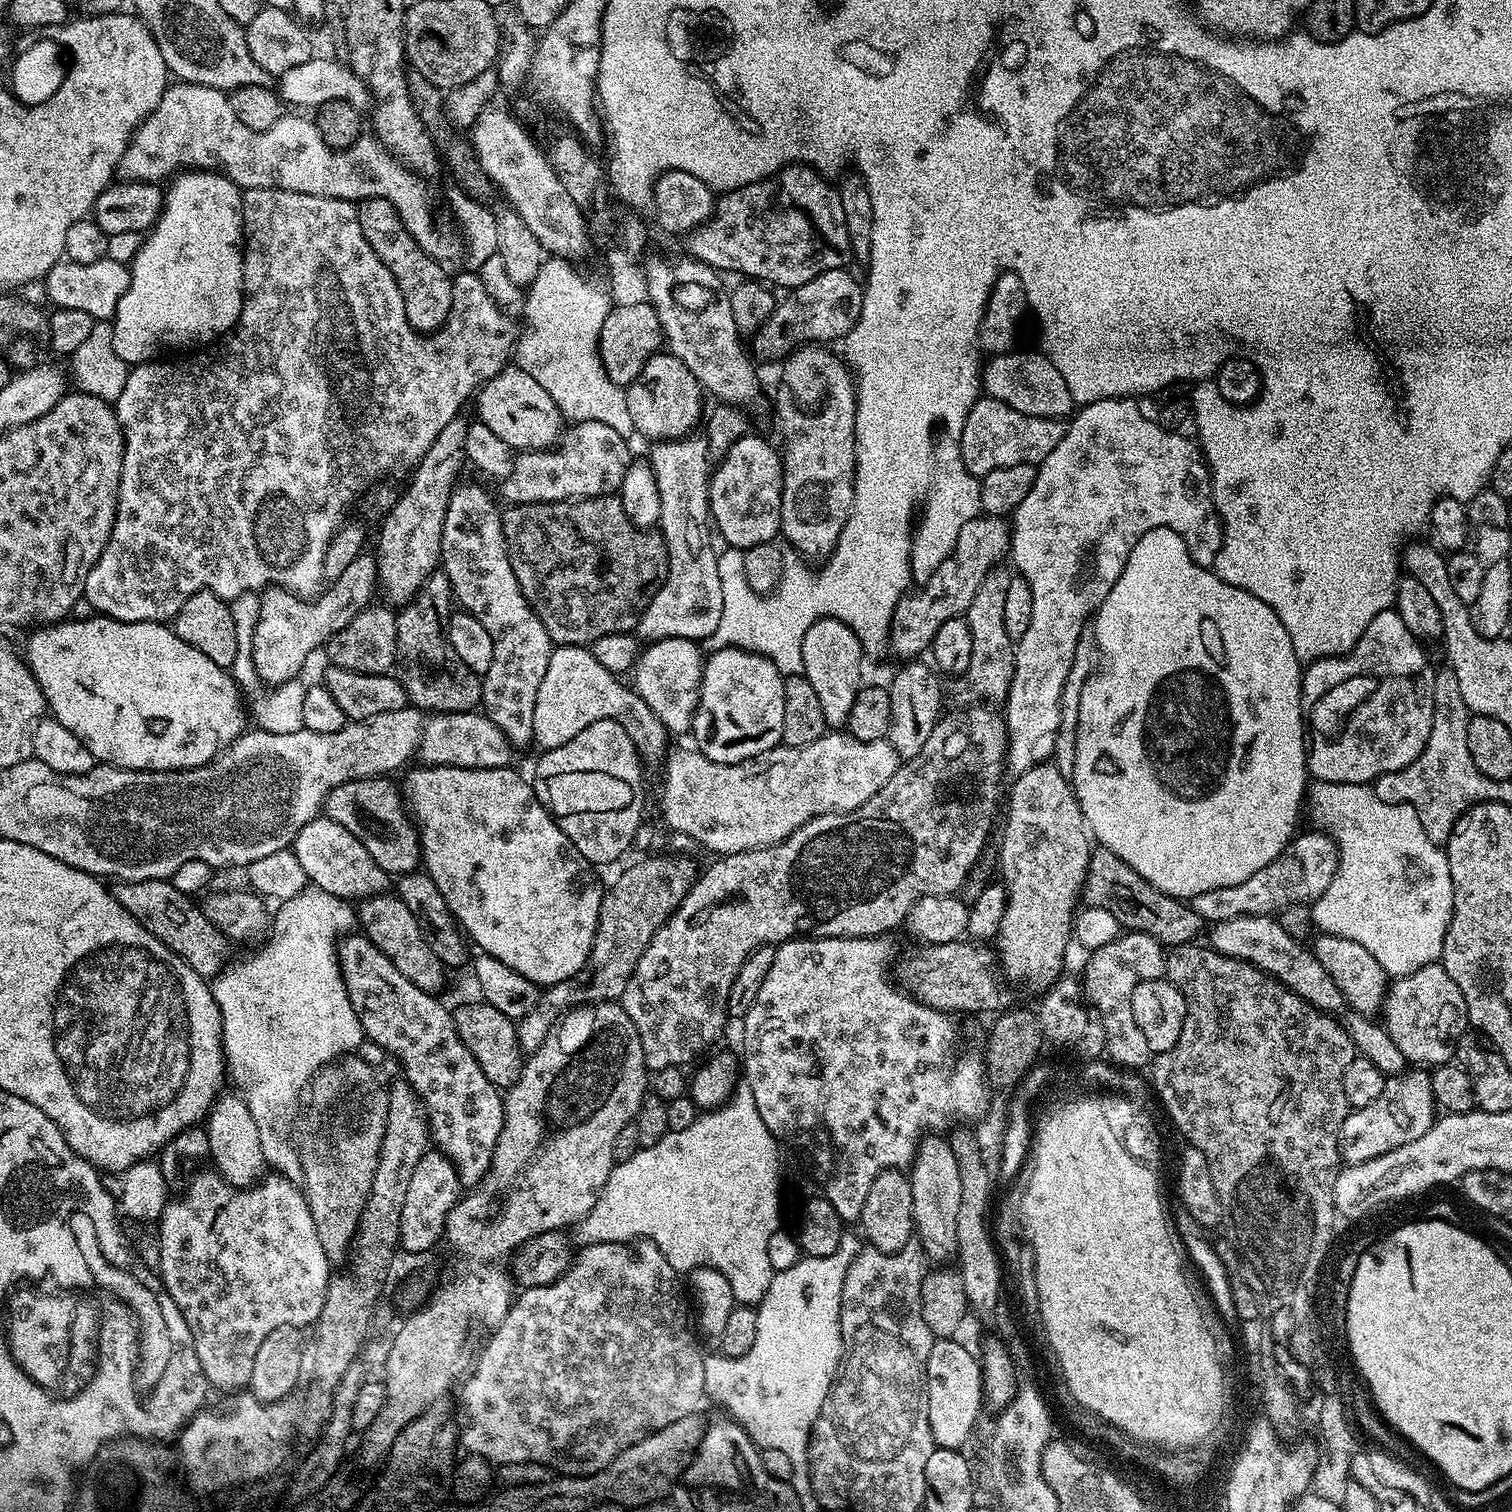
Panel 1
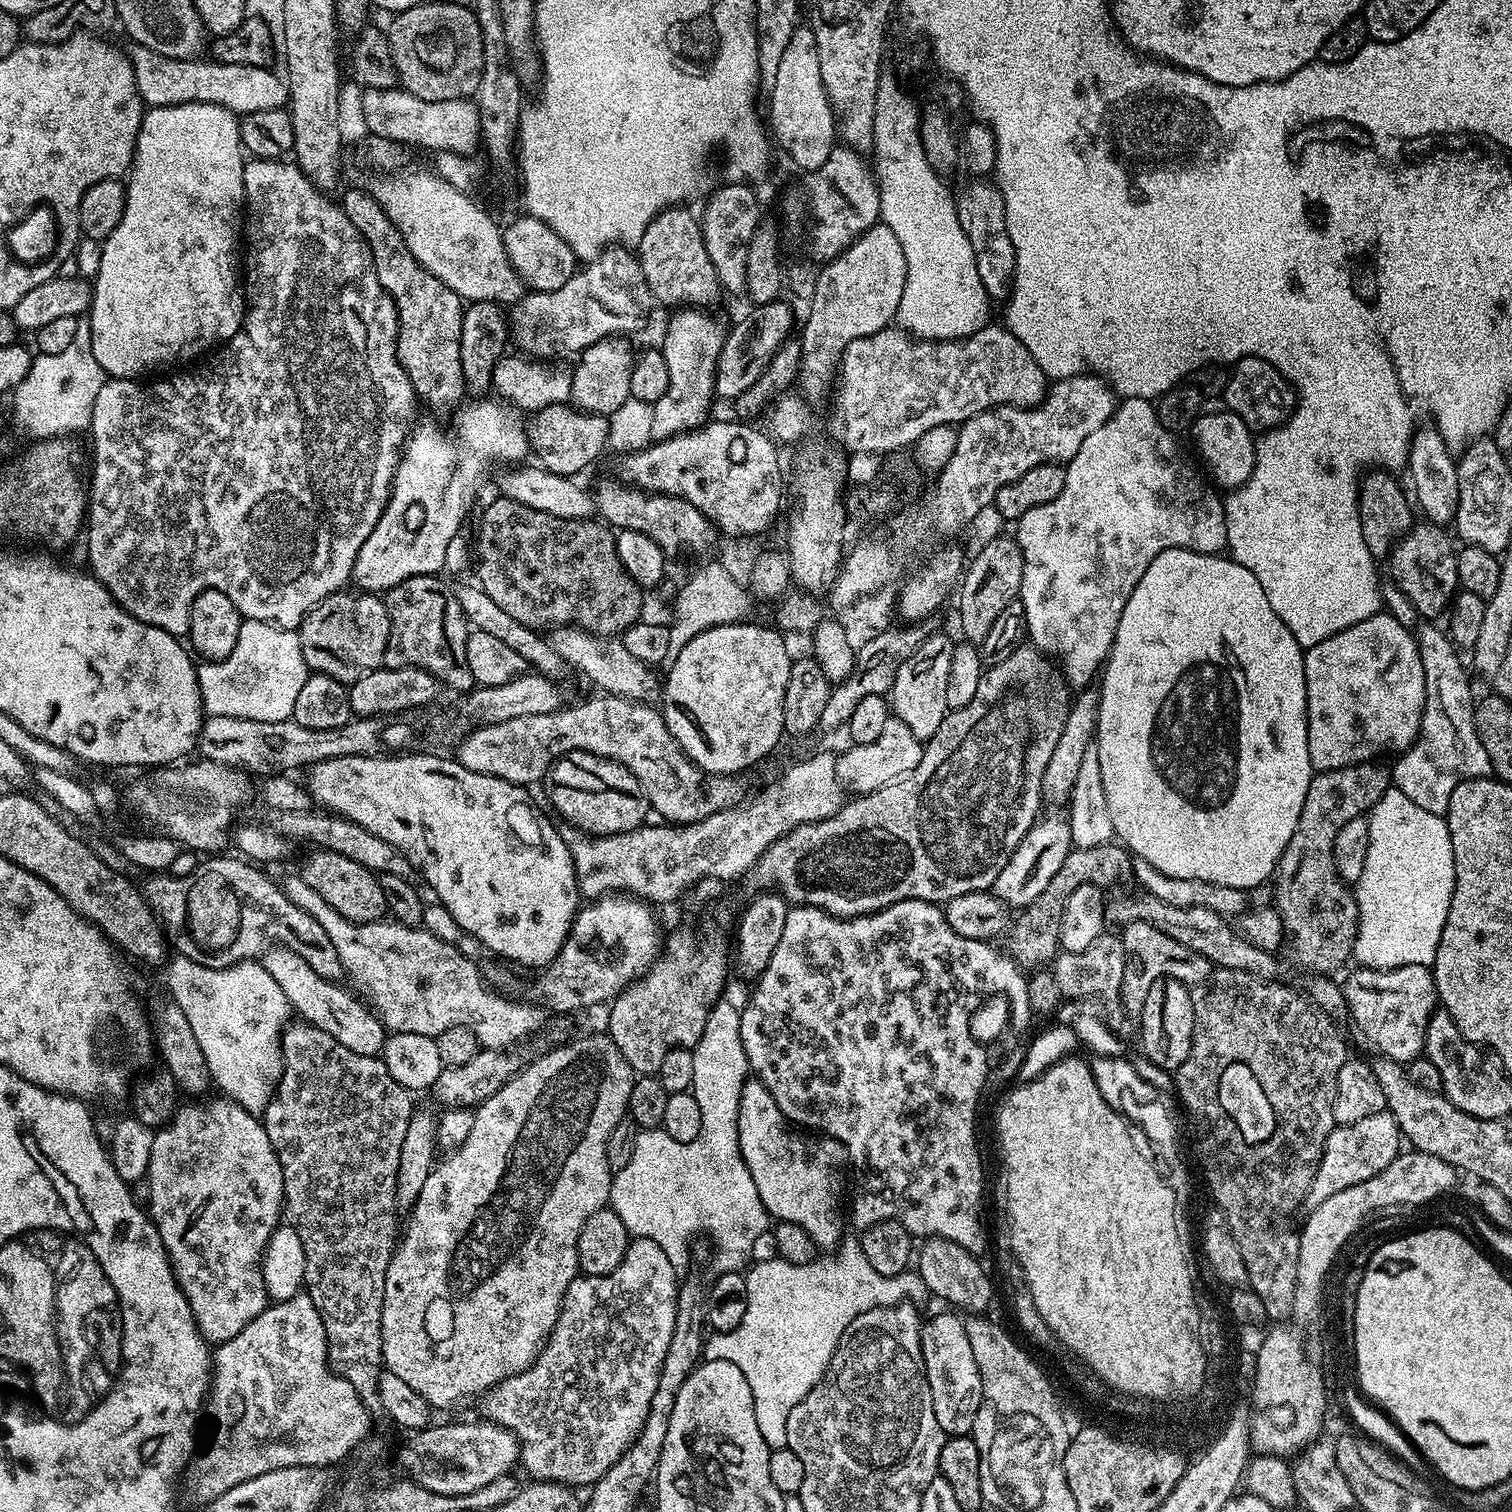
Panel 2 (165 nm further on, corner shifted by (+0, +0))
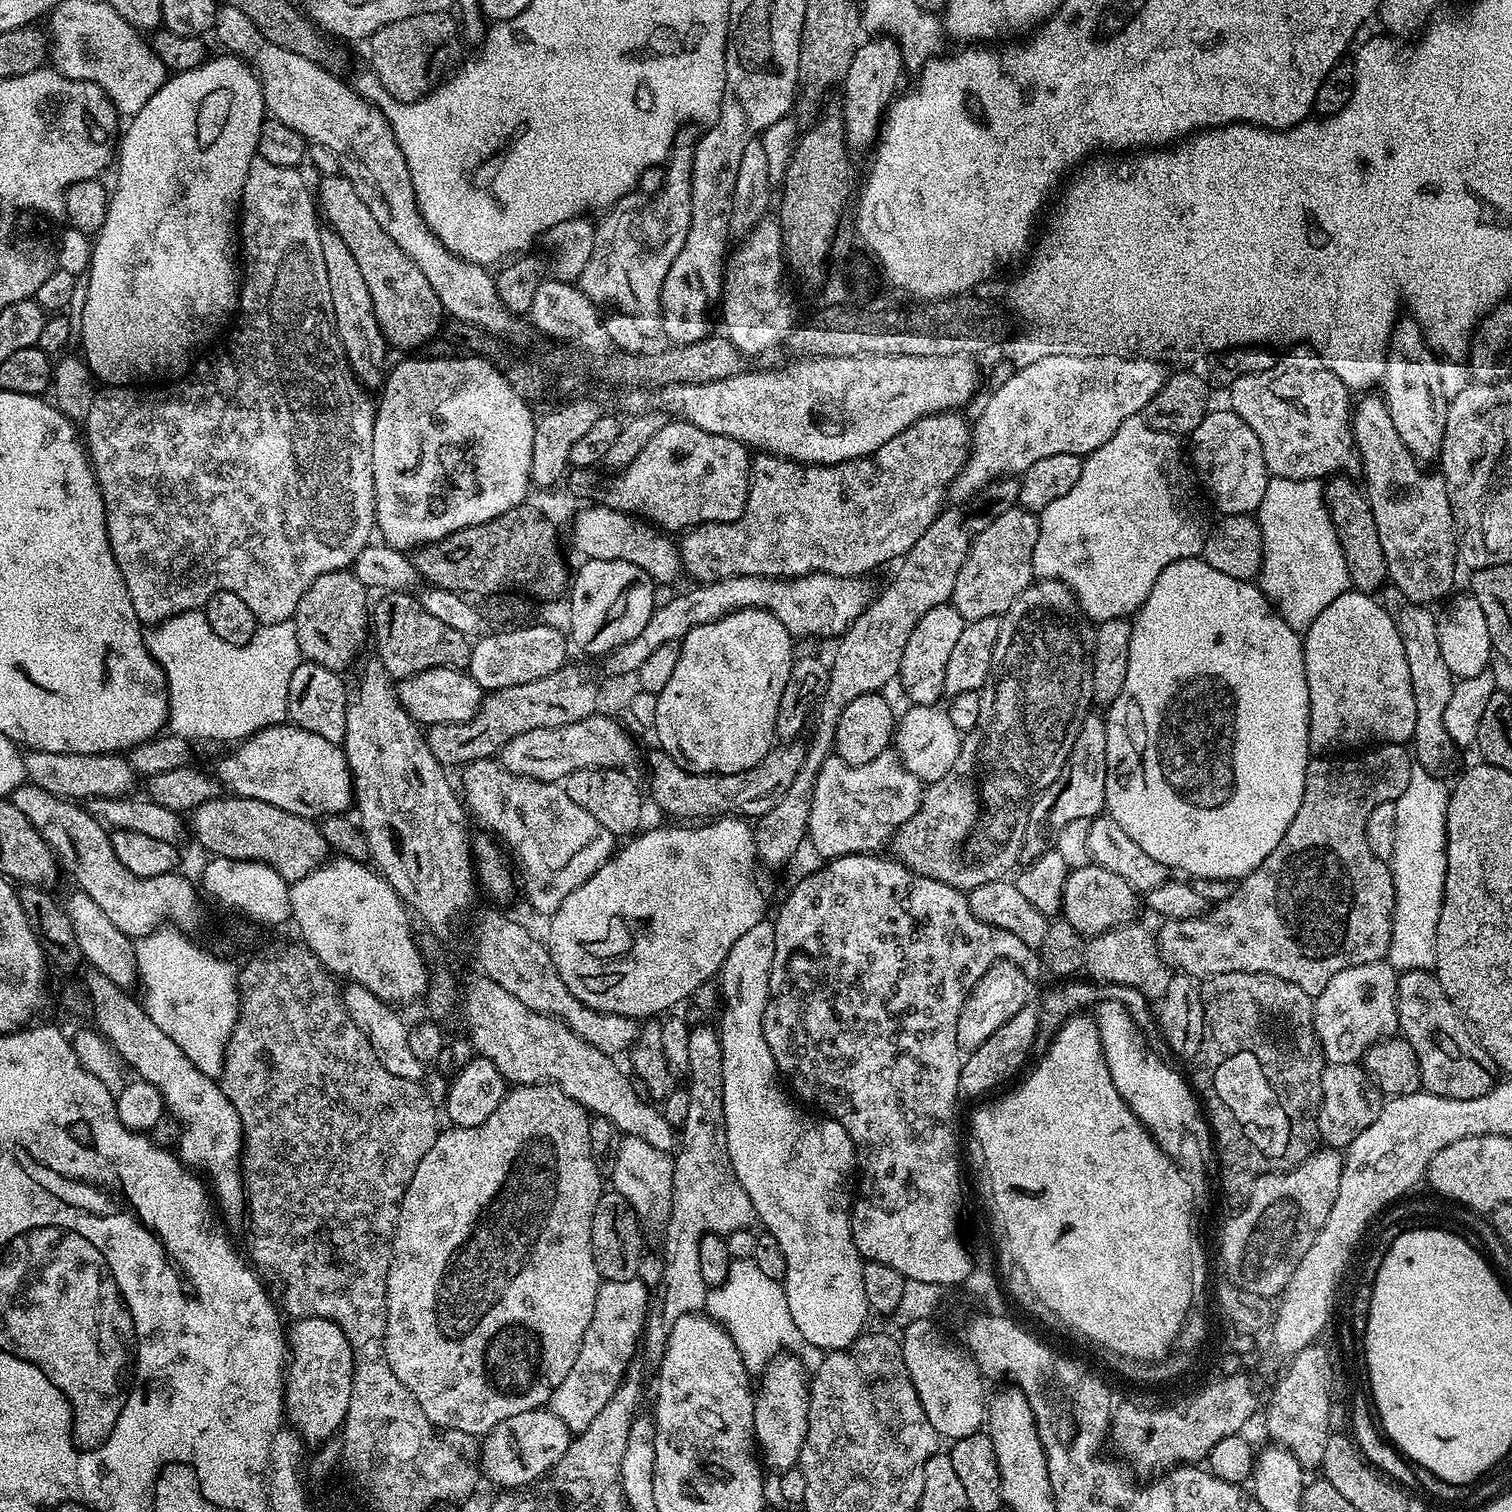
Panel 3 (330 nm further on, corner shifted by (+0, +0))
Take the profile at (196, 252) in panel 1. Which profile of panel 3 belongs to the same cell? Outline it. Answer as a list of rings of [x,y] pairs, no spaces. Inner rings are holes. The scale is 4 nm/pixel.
[[[220,54],[224,56],[216,56],[213,58],[205,59],[204,63],[198,68],[191,68],[185,72],[178,72],[169,75],[165,84],[160,90],[148,102],[139,110],[136,116],[131,117],[127,121],[128,129],[124,132],[124,137],[120,140],[120,148],[118,144],[118,163],[115,165],[116,168],[116,188],[111,189],[110,199],[108,202],[108,213],[106,214],[106,222],[102,222],[100,231],[95,233],[94,243],[92,244],[92,260],[91,267],[88,268],[86,272],[86,279],[88,278],[88,293],[84,296],[84,304],[80,308],[80,313],[82,314],[82,326],[78,333],[78,340],[80,339],[80,344],[84,347],[84,352],[82,351],[82,359],[88,363],[88,368],[92,371],[93,377],[101,385],[104,386],[132,386],[137,383],[136,380],[139,376],[145,376],[145,381],[148,382],[160,382],[165,378],[176,378],[181,375],[180,372],[184,367],[187,369],[189,367],[190,361],[197,355],[196,351],[223,326],[224,323],[227,325],[229,321],[233,319],[234,313],[238,308],[238,209],[240,208],[240,199],[244,193],[244,183],[246,182],[246,174],[250,170],[250,162],[257,159],[258,153],[256,147],[258,146],[258,134],[262,134],[262,126],[264,125],[266,119],[266,109],[264,107],[264,95],[262,94],[262,86],[260,85],[260,77],[252,71],[251,67],[245,61],[241,60],[239,56],[235,54]]]

